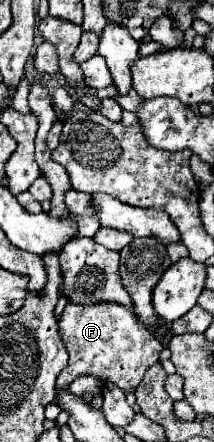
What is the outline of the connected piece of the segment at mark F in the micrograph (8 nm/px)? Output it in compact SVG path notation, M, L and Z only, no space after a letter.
M87 301L83 305L67 303L59 319L59 335L69 353L69 365L57 377L59 385L71 385L79 375L95 375L103 383L111 381L125 393L135 391L145 371L159 361L163 343L149 329L137 325L137 317L123 305L109 301Z

